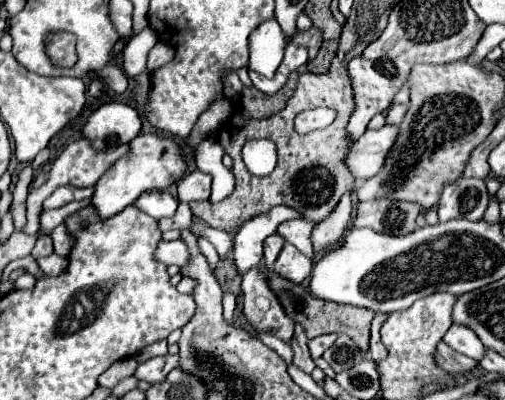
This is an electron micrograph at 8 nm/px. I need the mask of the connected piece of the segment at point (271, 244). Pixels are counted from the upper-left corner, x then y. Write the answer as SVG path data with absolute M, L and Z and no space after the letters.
M273 233L273 235L269 235L269 237L265 239L265 263L267 263L269 267L273 267L273 263L275 263L275 259L277 259L279 251L283 249L283 245L285 245L285 239L283 239L279 233Z

